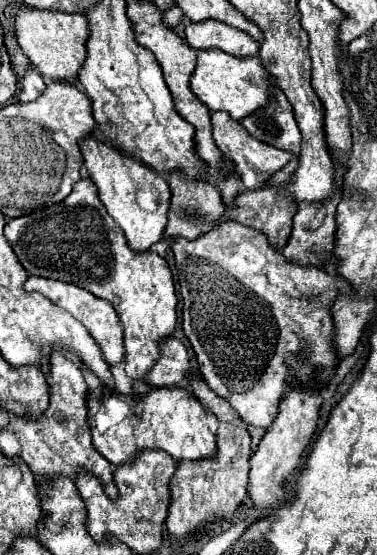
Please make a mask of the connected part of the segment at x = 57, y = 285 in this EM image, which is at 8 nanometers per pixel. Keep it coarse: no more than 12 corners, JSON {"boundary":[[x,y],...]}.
{"boundary":[[30,276],[40,292],[80,320],[104,360],[120,366],[124,334],[112,304],[84,288]]}

